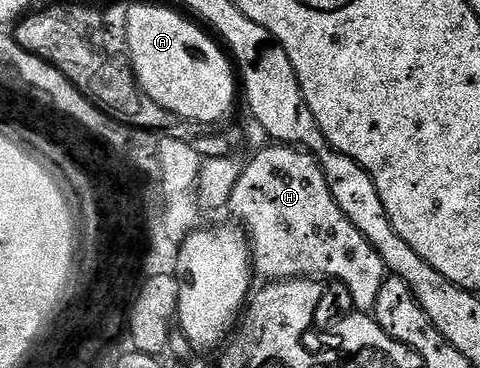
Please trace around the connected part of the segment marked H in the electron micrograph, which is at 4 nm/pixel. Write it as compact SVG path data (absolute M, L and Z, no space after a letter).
M268 144L257 149L253 158L243 163L227 209L242 227L251 245L251 260L255 273L264 280L283 280L285 278L314 278L325 280L333 278L348 289L357 311L375 311L378 292L386 277L383 258L370 245L364 230L356 227L351 217L338 204L332 195L330 184L326 184L324 169L315 154L294 146Z

